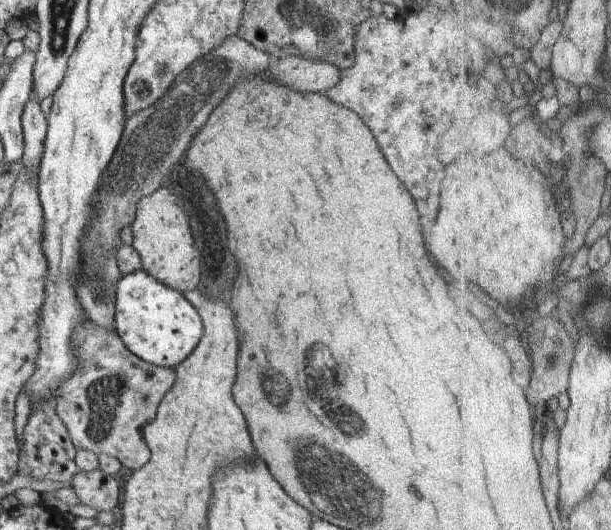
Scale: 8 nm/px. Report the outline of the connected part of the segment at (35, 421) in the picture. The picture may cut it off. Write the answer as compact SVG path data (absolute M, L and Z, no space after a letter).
M43 399L42 403L32 404L32 411L23 432L23 450L18 460L17 474L61 482L71 480L79 471L74 459L77 450L67 427L57 416L55 399Z

